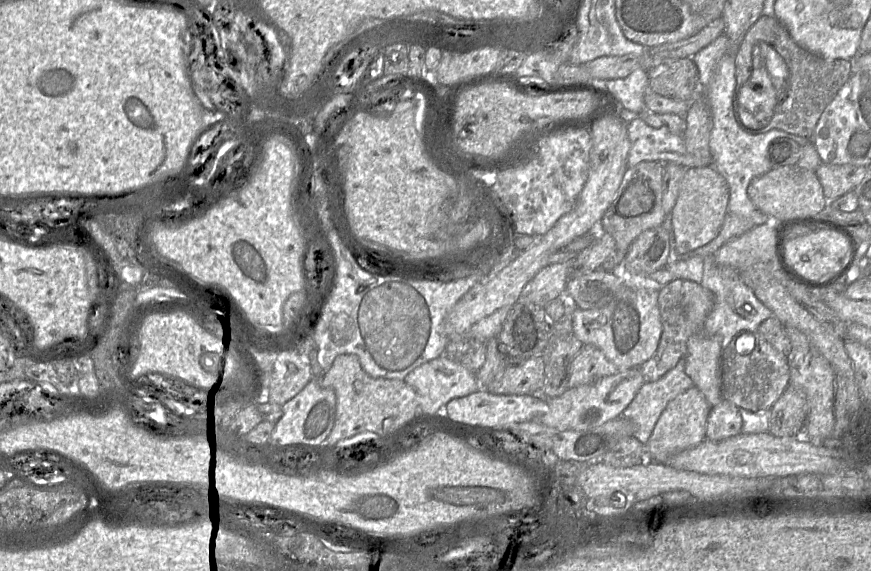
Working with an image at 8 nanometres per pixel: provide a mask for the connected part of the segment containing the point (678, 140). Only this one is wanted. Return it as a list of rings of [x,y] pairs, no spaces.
[[[633,117],[626,127],[631,143],[629,168],[642,162],[676,163],[685,168],[713,166],[712,155],[693,156],[687,150],[684,138],[666,127],[650,127],[640,117]]]

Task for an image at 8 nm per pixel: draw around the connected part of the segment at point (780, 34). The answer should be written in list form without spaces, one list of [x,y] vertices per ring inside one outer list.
[[[761,15],[746,31],[735,54],[735,113],[750,134],[779,129],[811,139],[825,108],[852,74],[852,62],[827,60],[800,46],[776,18]]]

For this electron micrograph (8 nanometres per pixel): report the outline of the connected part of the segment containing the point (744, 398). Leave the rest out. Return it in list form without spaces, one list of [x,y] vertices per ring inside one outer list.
[[[743,332],[722,352],[722,395],[737,408],[757,412],[771,409],[789,385],[788,358],[758,333]]]

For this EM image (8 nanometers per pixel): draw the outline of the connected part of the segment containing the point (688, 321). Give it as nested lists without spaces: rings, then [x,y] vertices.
[[[675,280],[659,291],[658,304],[663,326],[658,348],[652,358],[639,366],[646,383],[659,380],[685,357],[688,339],[704,331],[704,324],[714,307],[715,298],[702,284],[690,280]]]

